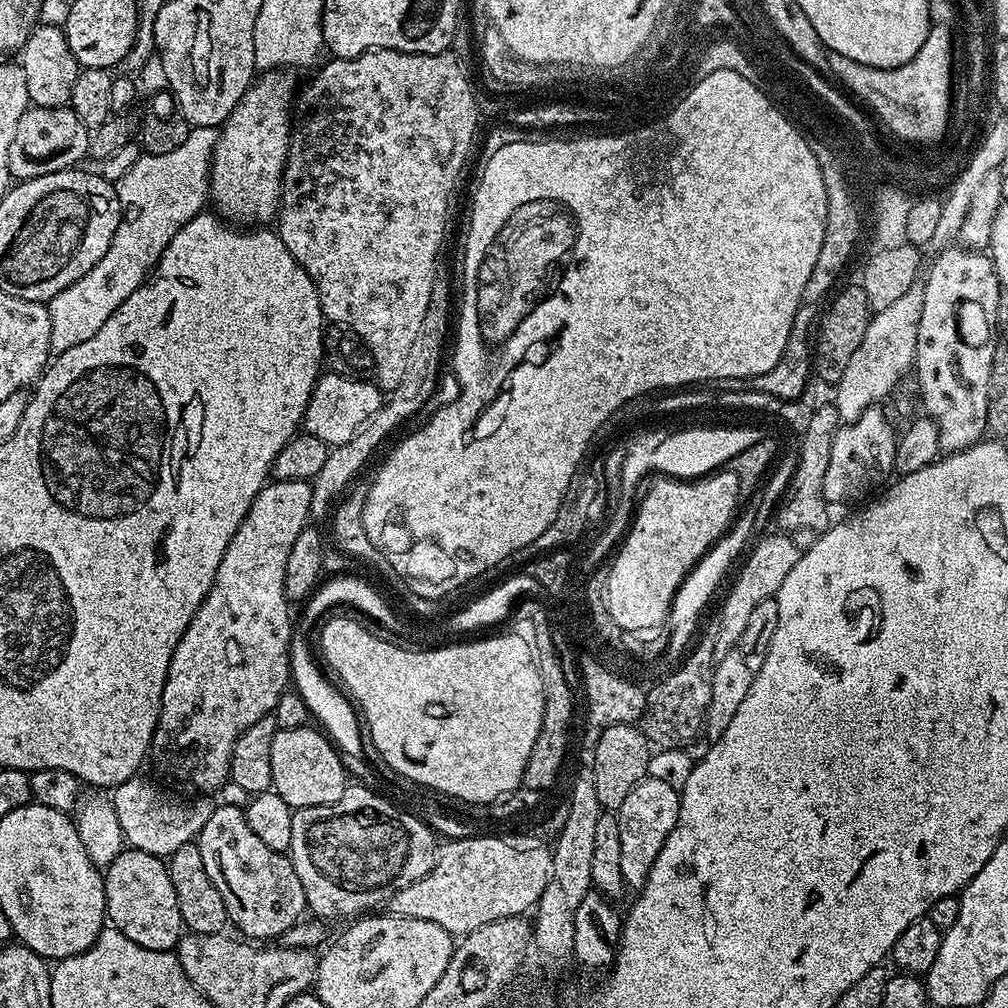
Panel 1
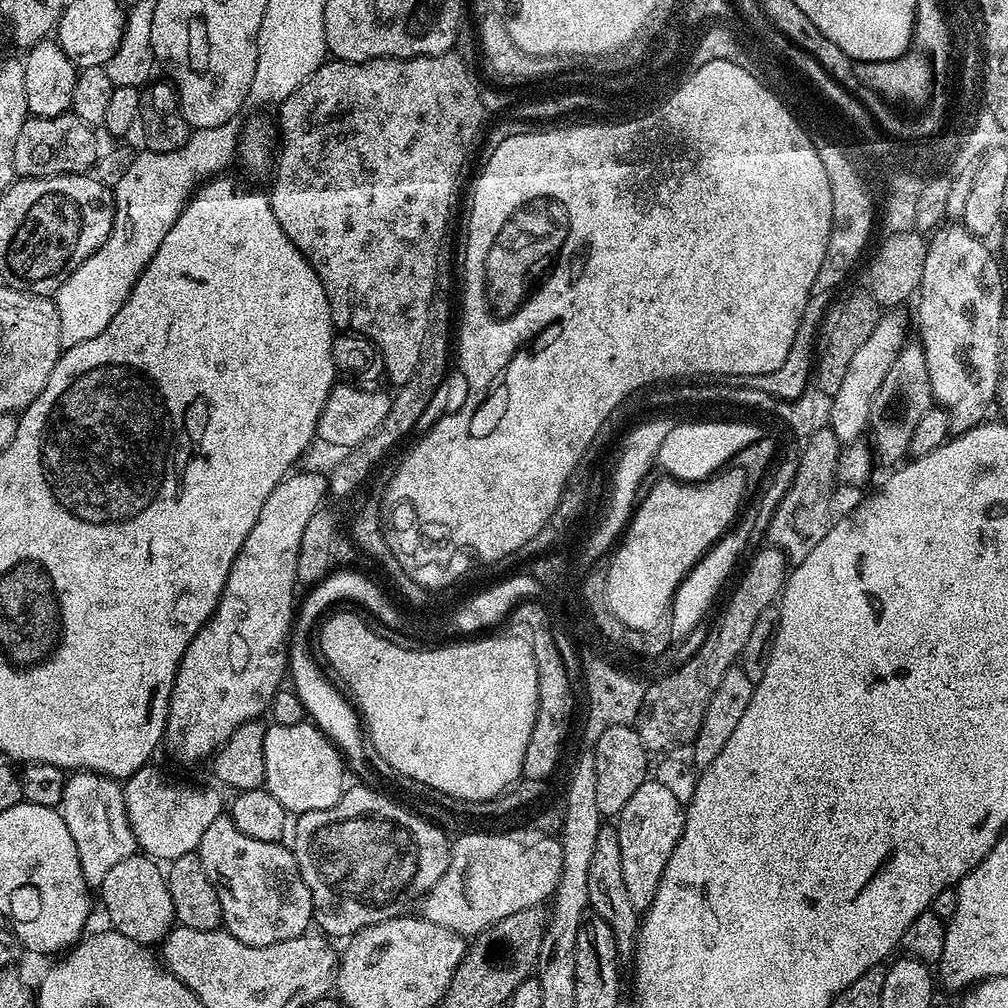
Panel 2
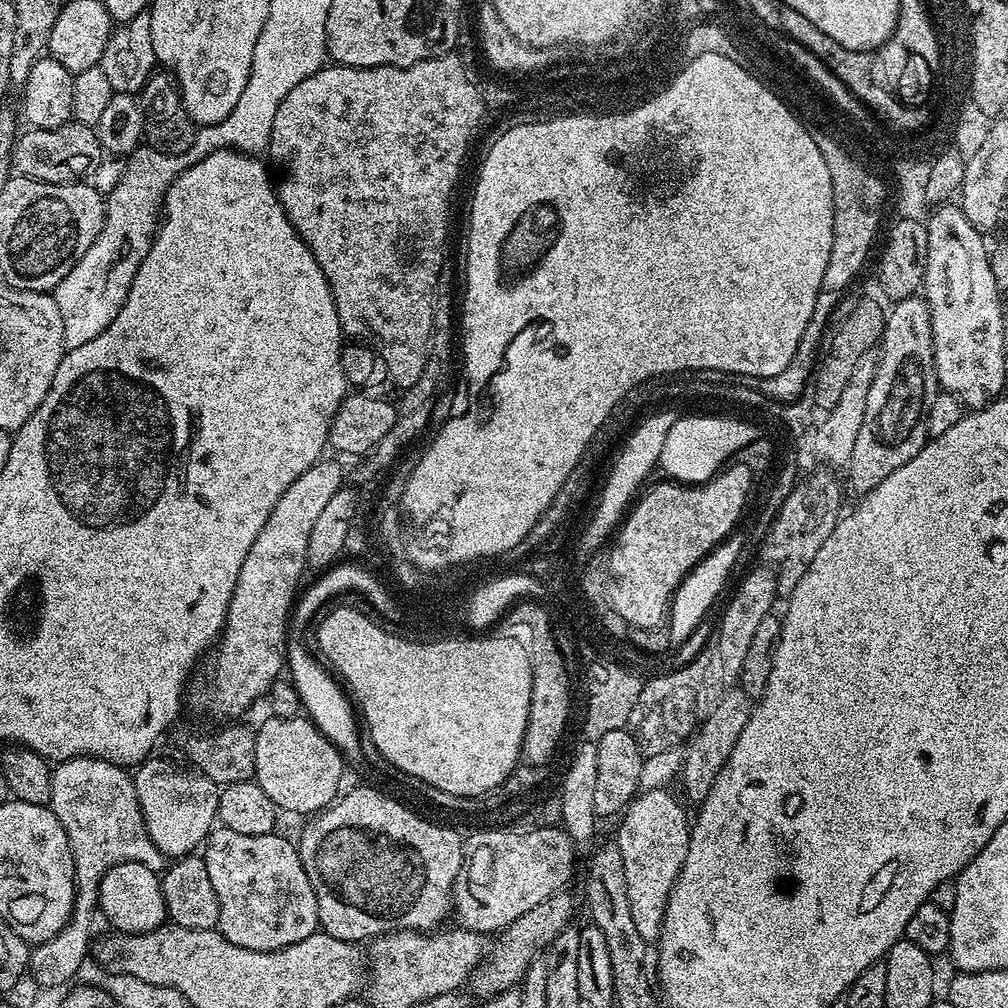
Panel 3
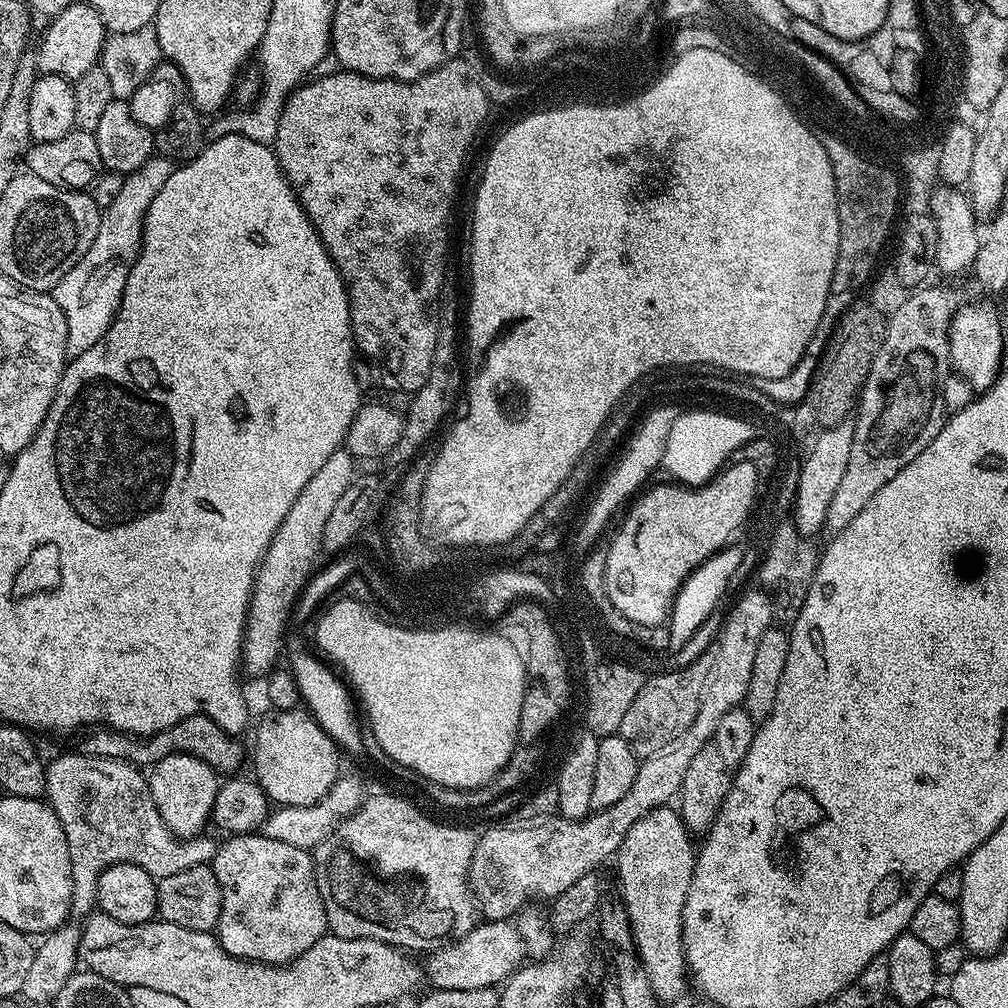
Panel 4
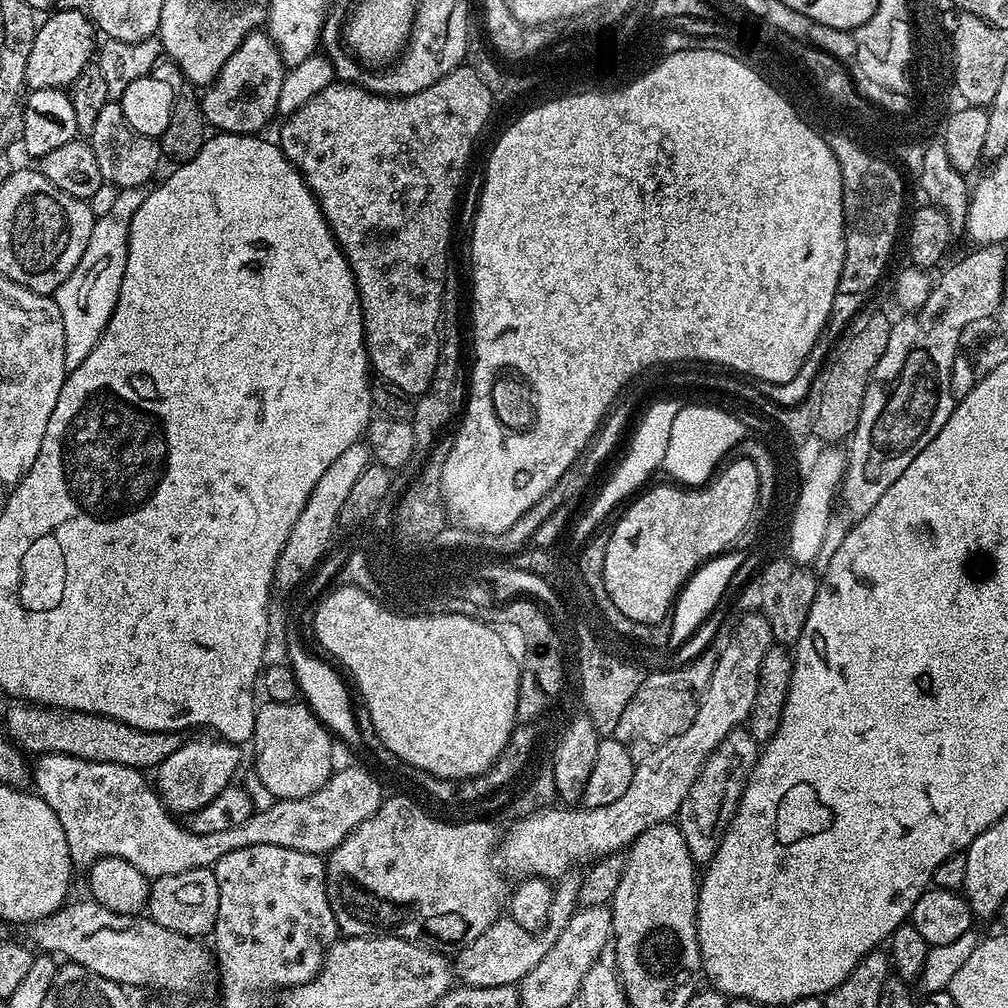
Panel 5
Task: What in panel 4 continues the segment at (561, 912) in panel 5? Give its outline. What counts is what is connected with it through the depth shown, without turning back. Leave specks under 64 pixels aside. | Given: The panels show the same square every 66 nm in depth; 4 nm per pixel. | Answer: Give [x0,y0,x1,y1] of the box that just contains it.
[428,920,526,990]

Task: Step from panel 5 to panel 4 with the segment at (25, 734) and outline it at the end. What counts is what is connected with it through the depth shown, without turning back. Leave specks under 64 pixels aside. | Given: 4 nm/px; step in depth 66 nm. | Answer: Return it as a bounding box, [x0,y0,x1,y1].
[79,714,244,774]

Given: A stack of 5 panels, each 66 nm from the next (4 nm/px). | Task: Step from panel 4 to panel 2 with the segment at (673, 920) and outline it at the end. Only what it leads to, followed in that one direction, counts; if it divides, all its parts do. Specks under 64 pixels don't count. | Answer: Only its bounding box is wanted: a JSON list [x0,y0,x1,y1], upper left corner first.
[616,778,685,910]

